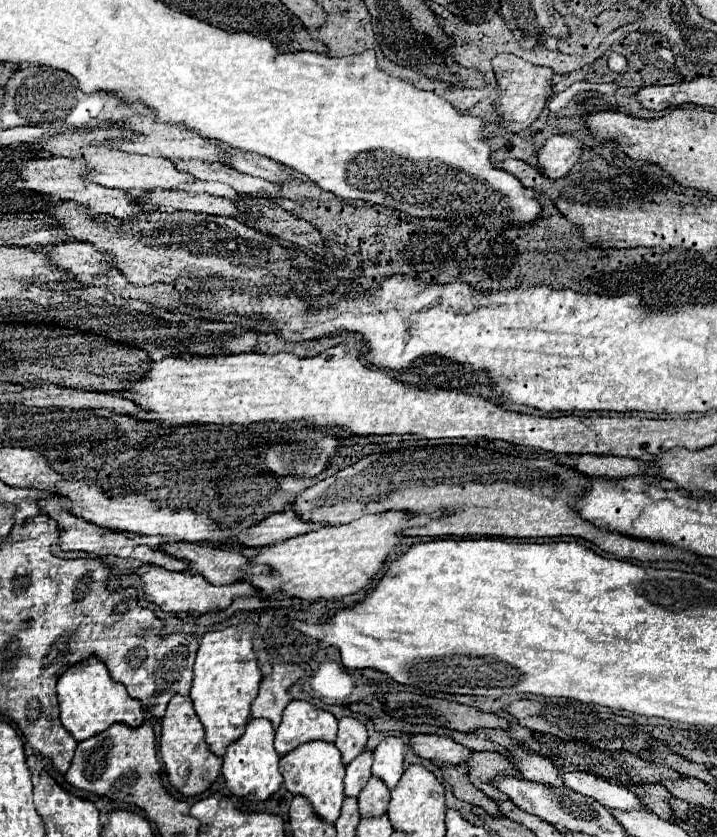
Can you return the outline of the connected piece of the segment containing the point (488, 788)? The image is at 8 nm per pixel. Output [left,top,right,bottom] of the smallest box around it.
[463,752,519,800]

